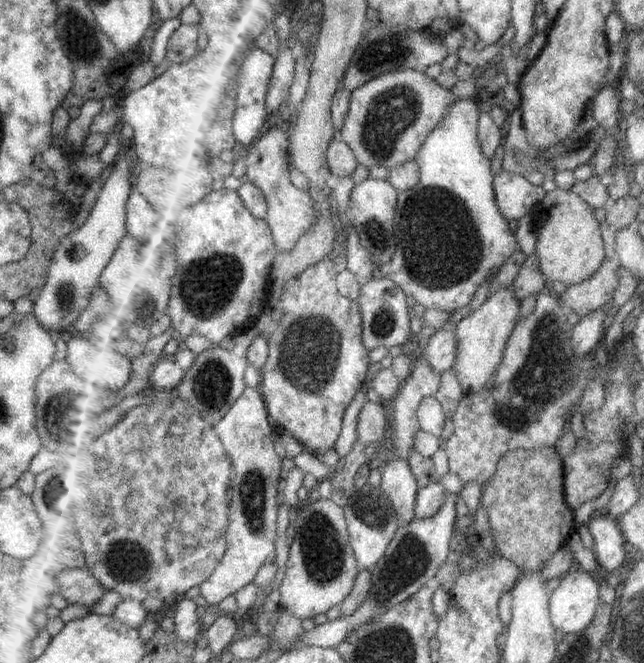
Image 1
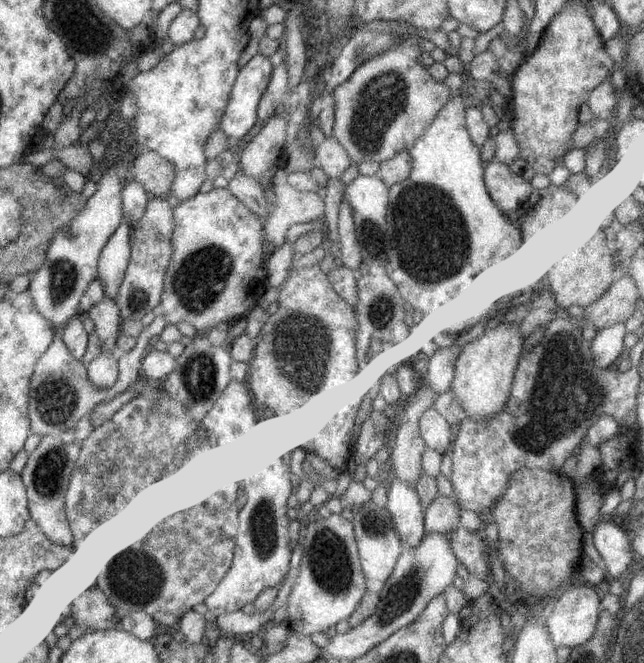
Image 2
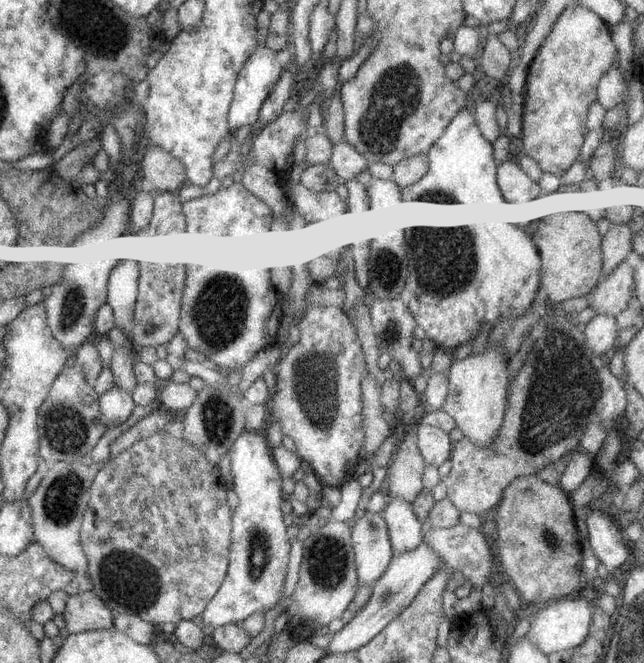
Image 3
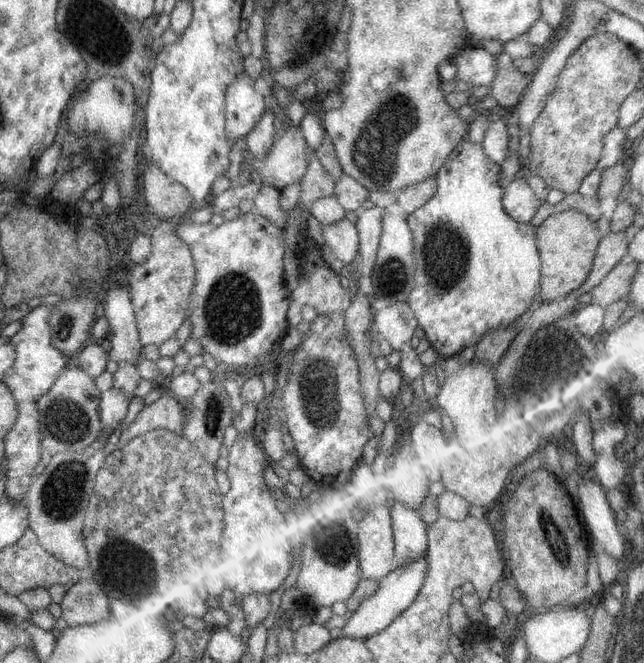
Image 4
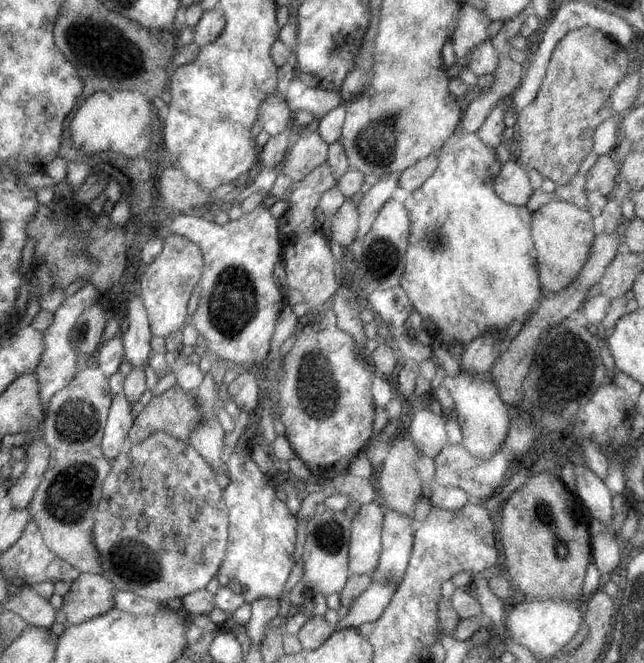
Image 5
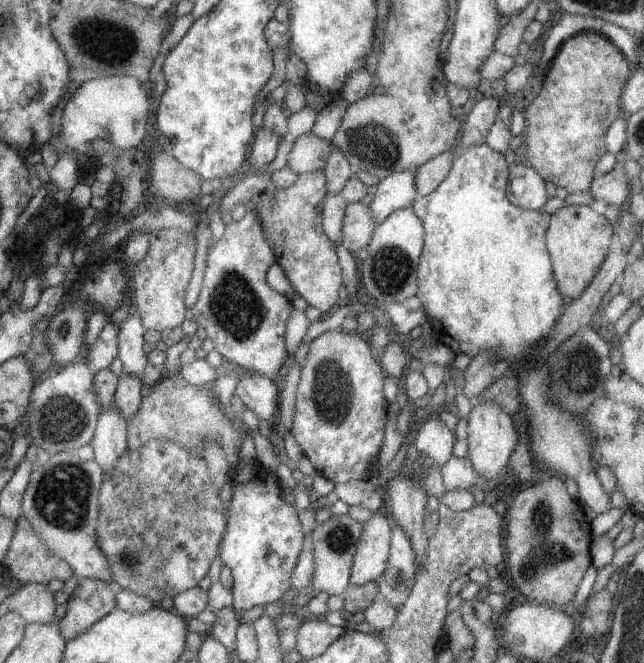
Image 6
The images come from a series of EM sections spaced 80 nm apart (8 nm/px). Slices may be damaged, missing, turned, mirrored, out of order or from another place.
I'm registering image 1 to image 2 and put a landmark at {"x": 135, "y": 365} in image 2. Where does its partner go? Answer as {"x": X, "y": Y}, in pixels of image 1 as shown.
{"x": 149, "y": 374}

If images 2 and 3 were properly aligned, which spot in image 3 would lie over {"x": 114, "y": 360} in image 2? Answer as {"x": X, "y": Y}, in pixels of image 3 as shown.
{"x": 126, "y": 388}

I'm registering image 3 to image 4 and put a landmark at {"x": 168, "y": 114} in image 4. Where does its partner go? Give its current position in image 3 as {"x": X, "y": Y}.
{"x": 177, "y": 97}

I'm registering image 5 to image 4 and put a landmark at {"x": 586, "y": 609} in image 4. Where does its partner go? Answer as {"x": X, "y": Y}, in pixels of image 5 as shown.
{"x": 583, "y": 596}

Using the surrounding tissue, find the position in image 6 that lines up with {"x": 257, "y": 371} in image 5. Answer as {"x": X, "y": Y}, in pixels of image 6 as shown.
{"x": 268, "y": 371}

